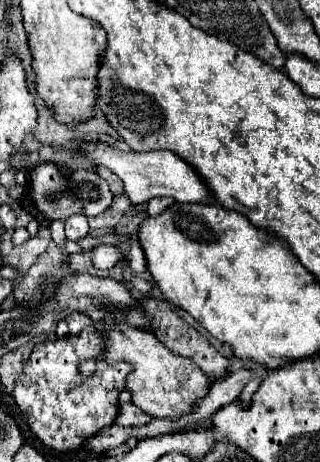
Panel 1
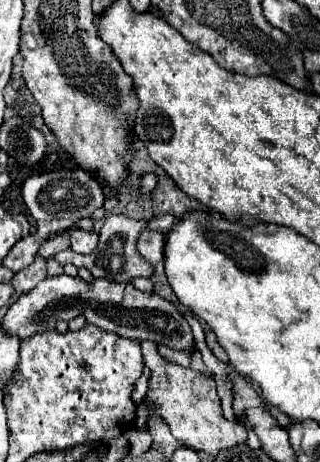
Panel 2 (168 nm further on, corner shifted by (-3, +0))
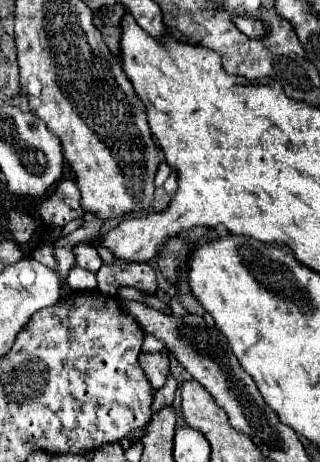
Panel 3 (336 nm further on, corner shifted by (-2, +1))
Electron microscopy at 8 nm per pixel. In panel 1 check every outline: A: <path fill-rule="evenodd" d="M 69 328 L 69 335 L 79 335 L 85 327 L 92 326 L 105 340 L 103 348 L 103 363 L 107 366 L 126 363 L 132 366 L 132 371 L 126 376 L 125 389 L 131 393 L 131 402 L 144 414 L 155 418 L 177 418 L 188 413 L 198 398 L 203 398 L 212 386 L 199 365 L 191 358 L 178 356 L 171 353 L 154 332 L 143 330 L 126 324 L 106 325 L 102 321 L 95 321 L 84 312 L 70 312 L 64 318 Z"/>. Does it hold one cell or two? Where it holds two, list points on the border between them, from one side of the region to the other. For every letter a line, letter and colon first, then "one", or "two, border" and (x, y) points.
A: one

